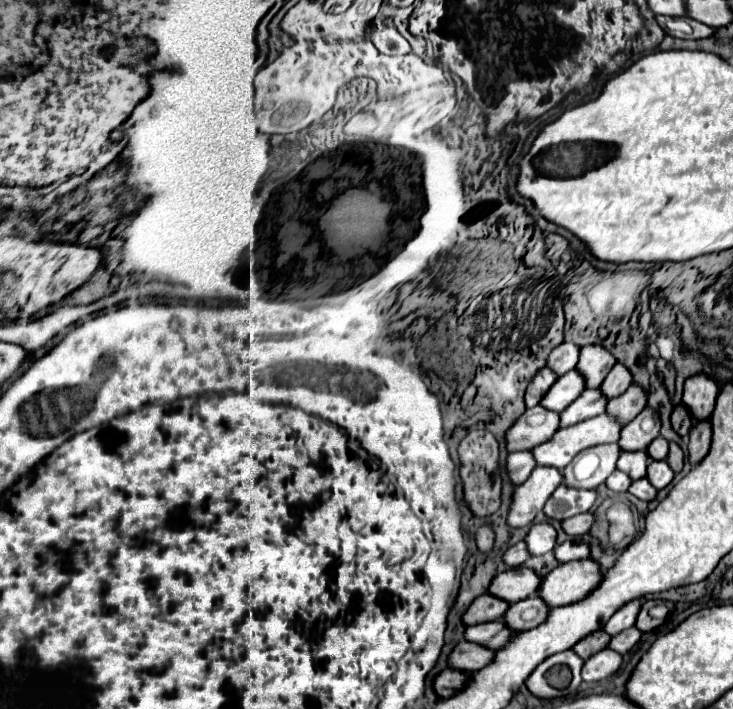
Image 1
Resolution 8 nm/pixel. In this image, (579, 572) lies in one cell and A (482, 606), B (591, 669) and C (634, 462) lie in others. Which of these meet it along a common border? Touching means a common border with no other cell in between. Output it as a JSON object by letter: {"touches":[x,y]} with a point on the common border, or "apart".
{"A":"apart","B":"apart","C":"apart"}

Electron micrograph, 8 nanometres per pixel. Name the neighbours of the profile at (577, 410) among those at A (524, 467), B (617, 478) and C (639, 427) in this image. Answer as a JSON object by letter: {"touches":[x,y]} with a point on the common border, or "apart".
{"A":"apart","B":"apart","C":"apart"}

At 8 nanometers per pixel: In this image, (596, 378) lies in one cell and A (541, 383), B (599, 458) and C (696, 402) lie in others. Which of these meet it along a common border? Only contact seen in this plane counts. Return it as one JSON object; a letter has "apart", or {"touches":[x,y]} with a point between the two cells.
{"A":"apart","B":"apart","C":"apart"}

